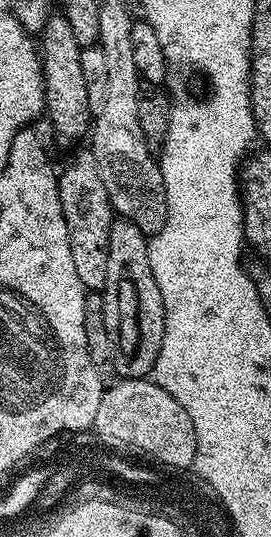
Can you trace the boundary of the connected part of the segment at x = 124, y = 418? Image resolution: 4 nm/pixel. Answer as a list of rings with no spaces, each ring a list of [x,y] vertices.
[[[126,378],[109,384],[98,403],[94,424],[105,436],[124,441],[136,450],[146,451],[153,461],[163,465],[186,467],[192,464],[196,454],[196,436],[190,415],[186,415],[182,403],[178,403],[170,391],[152,379]]]

